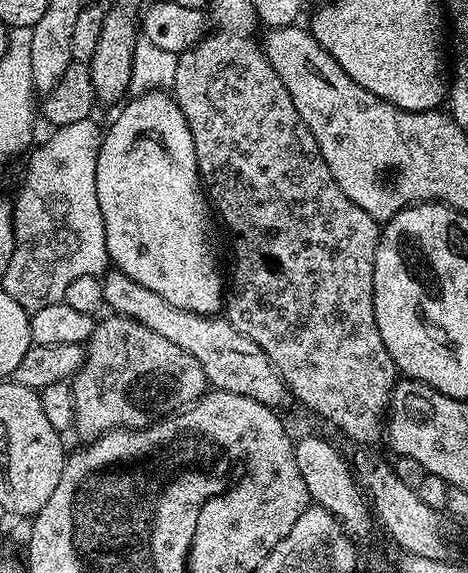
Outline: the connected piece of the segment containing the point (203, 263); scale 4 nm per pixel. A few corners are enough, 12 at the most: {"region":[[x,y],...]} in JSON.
{"region":[[166,90],[106,128],[107,258],[169,305],[218,316],[193,133]]}

